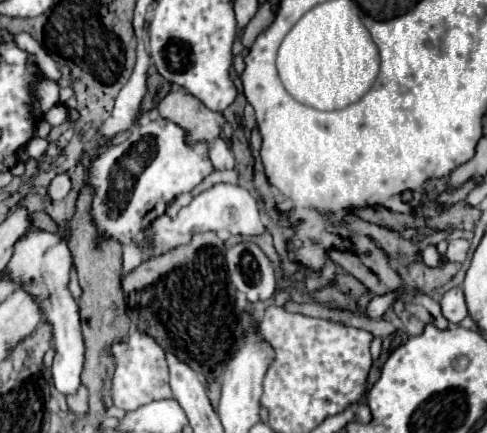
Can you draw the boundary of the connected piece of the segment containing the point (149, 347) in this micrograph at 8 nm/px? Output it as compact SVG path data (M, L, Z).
M134 330L126 342L112 344L112 354L116 360L116 372L112 380L112 400L116 408L122 408L122 398L130 398L130 410L146 404L146 394L172 394L168 384L168 366L162 348L154 338Z

